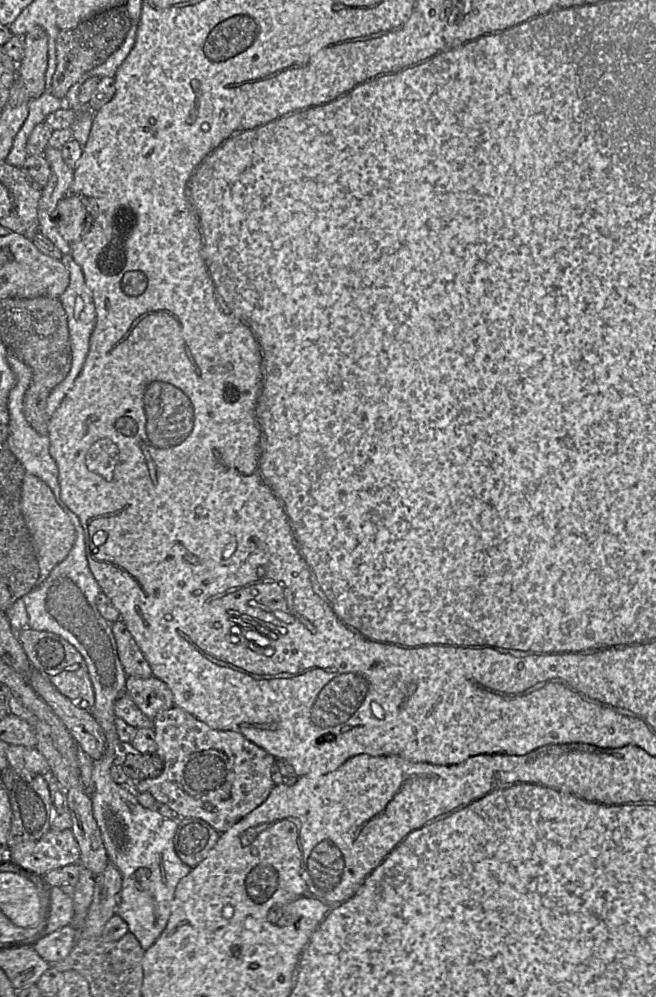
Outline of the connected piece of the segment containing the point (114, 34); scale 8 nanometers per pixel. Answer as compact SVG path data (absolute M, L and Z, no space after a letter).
M126 5L106 9L71 29L60 30L56 38L56 70L52 77L51 94L63 99L69 88L87 71L103 64L119 49L129 29L131 19Z

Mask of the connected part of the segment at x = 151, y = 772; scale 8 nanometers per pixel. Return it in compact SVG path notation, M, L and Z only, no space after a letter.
M125 747L123 772L132 781L158 777L163 771L163 762L156 754L147 754Z

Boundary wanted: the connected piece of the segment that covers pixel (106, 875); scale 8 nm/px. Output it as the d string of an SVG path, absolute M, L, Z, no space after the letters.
M110 861L105 870L94 877L94 891L83 924L83 937L99 938L108 920L116 915L122 877Z

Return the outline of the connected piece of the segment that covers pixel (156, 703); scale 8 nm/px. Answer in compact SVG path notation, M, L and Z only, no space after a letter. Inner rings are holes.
M128 676L126 693L142 713L152 720L163 711L174 706L171 690L155 676L146 679Z

